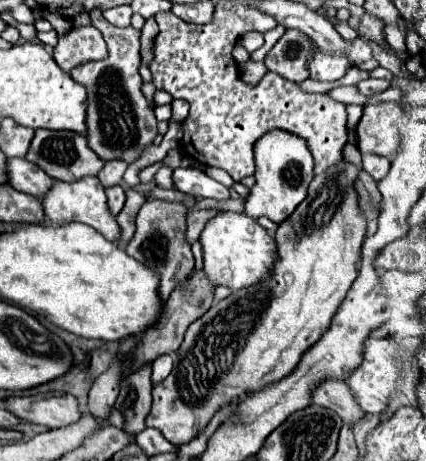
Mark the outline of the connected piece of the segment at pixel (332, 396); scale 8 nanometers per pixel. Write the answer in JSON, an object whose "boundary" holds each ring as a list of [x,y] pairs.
{"boundary":[[[325,380],[319,384],[313,392],[313,402],[335,410],[343,424],[349,424],[351,428],[365,418],[365,412],[357,408],[357,400],[353,400],[353,392],[349,392],[347,384],[339,380]]]}

